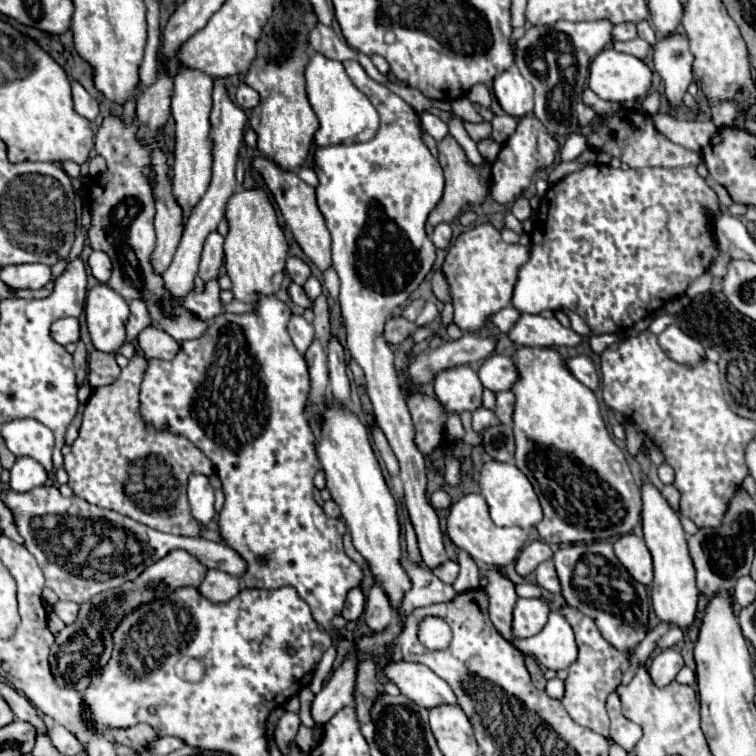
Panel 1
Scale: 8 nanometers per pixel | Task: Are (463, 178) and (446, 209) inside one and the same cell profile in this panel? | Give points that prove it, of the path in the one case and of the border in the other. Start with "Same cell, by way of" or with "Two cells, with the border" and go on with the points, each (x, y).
Same cell, by way of (456, 195)

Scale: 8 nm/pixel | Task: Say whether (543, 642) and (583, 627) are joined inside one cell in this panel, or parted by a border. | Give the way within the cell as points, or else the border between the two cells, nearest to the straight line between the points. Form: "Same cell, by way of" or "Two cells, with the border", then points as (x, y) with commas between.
Two cells, with the border (559, 610), (559, 612), (568, 620), (568, 623), (570, 623), (572, 629), (574, 630), (575, 640), (579, 651), (576, 662), (567, 670)

